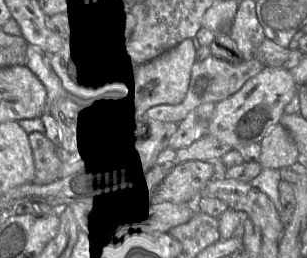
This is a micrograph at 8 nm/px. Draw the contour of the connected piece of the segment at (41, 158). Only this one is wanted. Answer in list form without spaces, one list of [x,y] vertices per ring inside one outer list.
[[[32,132],[28,136],[35,166],[35,175],[32,183],[47,185],[61,179],[63,158],[58,148],[44,133]]]

